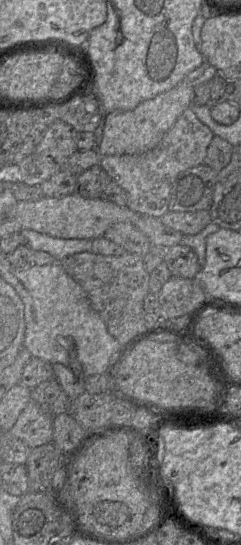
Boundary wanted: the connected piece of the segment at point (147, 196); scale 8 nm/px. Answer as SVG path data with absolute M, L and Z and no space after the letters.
M190 107L180 115L154 149L135 155L101 156L99 166L126 192L127 207L130 210L140 215L160 218L169 211L168 204L171 189L177 176L190 168L204 163L207 148L213 137L213 132L198 120Z

